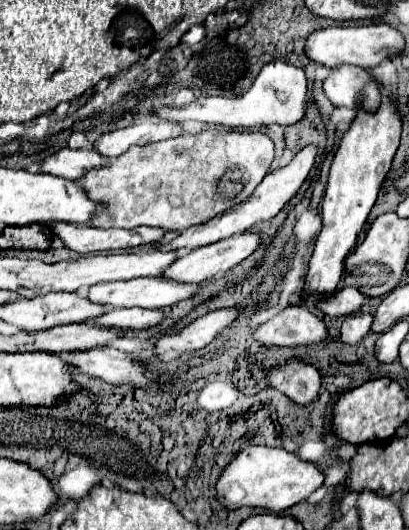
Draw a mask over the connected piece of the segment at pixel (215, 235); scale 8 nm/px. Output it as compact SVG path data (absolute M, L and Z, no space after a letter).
M306 146L304 150L300 150L300 152L294 156L294 160L292 160L288 166L284 166L284 168L268 174L268 176L260 182L260 186L252 192L252 196L248 196L244 202L236 204L232 210L226 210L224 214L218 214L216 218L212 218L212 220L206 222L206 224L186 228L178 238L174 238L174 240L168 242L168 244L156 246L156 250L194 250L194 248L208 246L208 244L212 244L212 242L230 238L230 236L234 236L234 234L246 232L248 228L252 228L252 226L256 226L256 224L260 224L260 222L264 222L264 220L274 218L274 216L284 208L284 204L286 204L292 196L296 196L298 188L300 188L302 182L306 180L310 168L314 166L316 150L318 150L316 146Z

